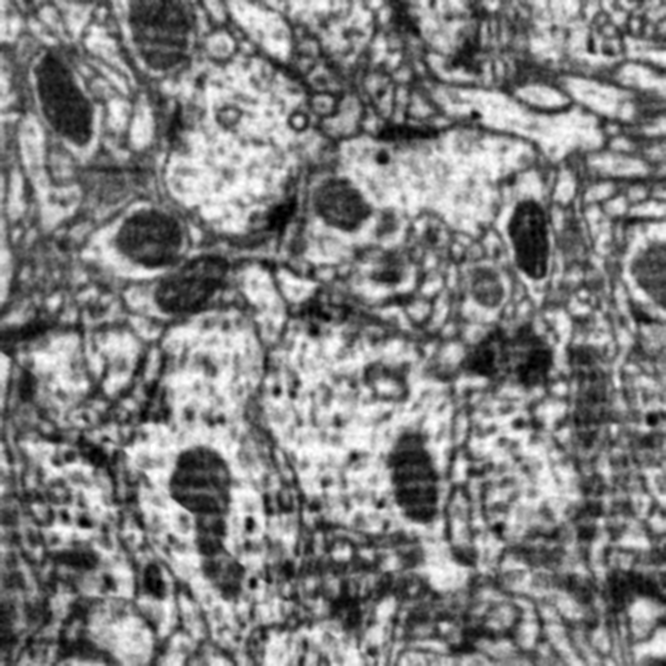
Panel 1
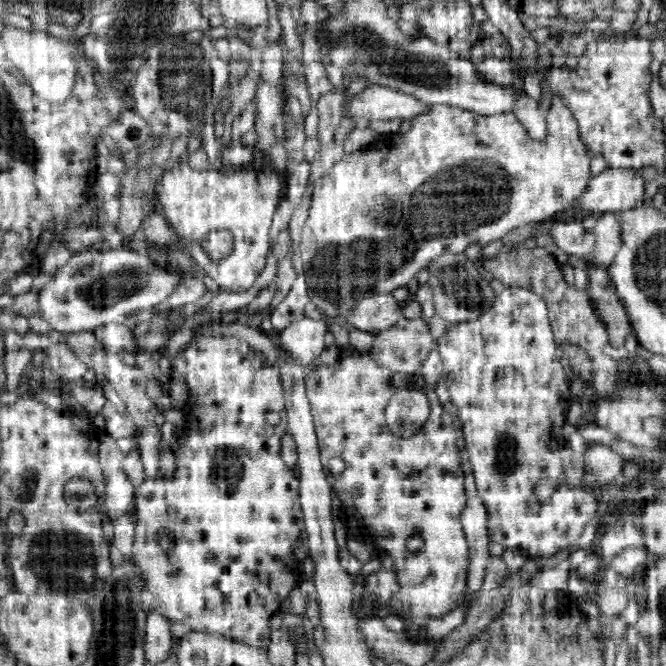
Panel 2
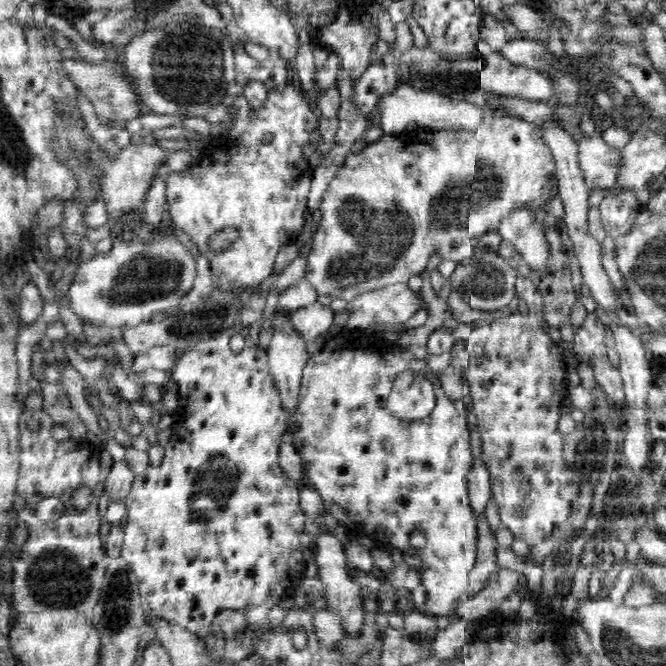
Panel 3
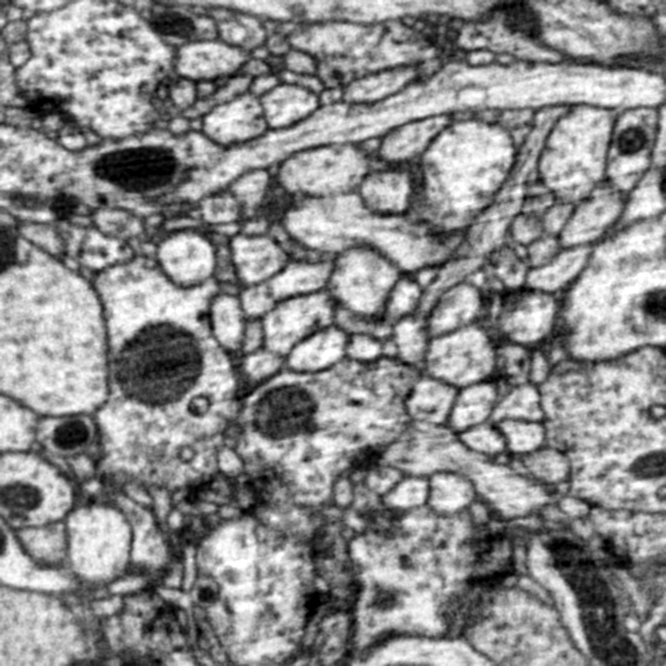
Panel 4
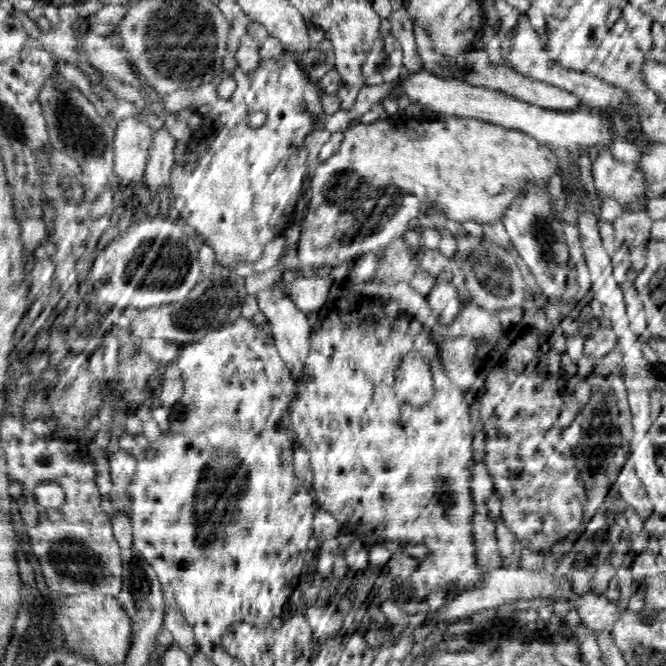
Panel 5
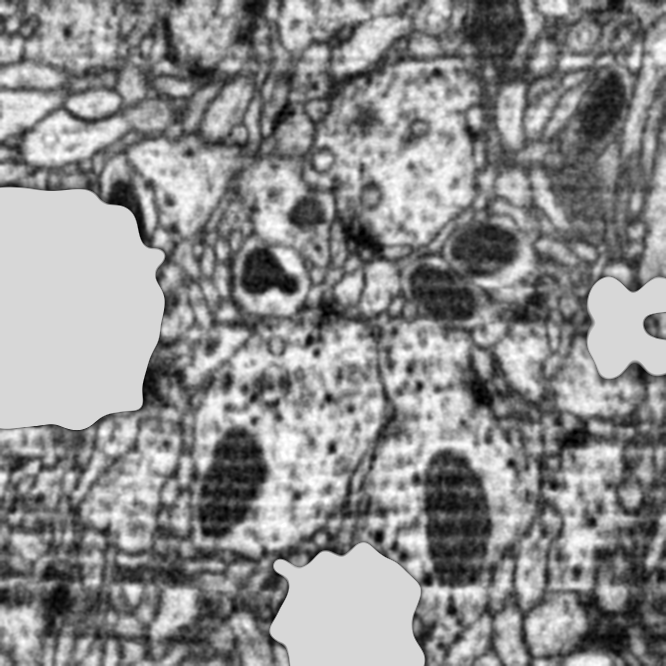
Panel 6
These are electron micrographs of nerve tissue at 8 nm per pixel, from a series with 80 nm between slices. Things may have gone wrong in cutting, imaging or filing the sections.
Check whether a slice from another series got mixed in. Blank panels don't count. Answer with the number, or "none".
4

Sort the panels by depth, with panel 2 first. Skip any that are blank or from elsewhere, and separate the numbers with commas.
2, 3, 5, 1, 6

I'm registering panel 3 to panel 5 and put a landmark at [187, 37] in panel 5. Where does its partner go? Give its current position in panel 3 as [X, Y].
[193, 55]

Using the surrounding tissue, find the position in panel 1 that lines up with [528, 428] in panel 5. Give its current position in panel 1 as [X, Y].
[513, 423]

